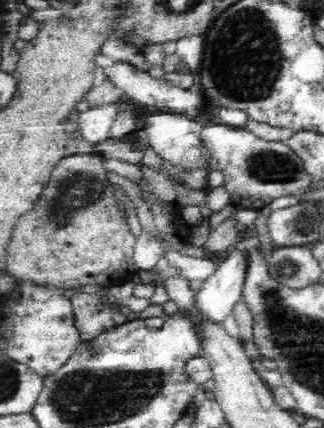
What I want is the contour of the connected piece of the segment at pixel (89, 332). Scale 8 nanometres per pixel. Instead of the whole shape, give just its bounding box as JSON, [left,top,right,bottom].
[70,292,114,341]

